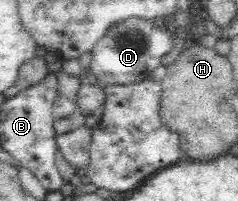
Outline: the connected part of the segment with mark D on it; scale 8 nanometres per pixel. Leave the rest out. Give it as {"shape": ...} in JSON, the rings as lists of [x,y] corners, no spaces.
{"shape":[[[132,16],[114,22],[91,50],[91,74],[96,76],[97,84],[102,87],[127,85],[150,79],[152,71],[162,65],[162,57],[172,50],[174,40],[173,30],[154,25],[148,19]]]}

